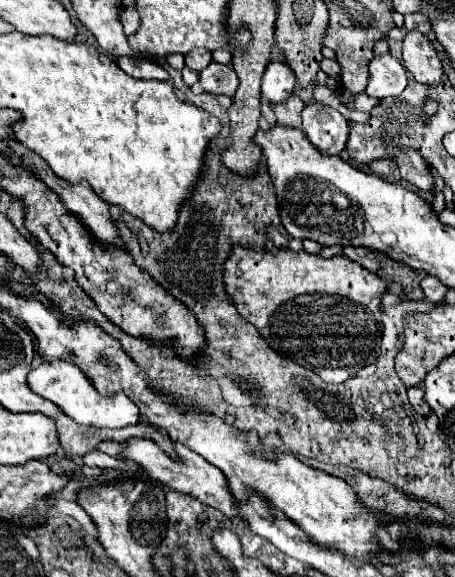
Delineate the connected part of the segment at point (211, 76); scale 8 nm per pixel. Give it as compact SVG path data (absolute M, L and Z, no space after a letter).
M212 62L208 68L204 68L198 74L198 82L204 88L204 92L208 94L226 94L226 96L234 96L236 92L236 72L232 70L232 66L224 66L218 62Z

